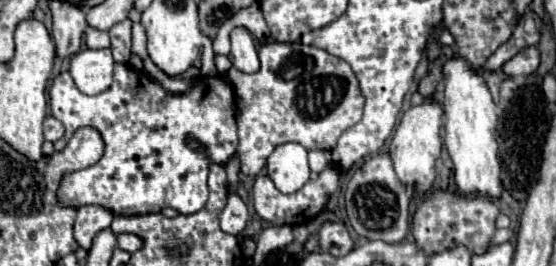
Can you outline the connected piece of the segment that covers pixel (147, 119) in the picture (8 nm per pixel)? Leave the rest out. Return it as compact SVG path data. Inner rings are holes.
M117 62L115 64L115 80L109 90L87 96L77 90L73 78L69 72L61 72L51 88L51 114L65 126L65 136L57 140L55 152L63 150L73 132L81 126L93 126L101 132L105 140L105 154L99 160L99 164L93 164L79 172L69 172L61 178L59 190L57 190L57 202L59 206L73 206L81 208L87 204L103 206L109 212L117 216L143 216L161 212L163 208L171 206L179 214L195 214L199 212L207 198L207 174L211 164L225 164L235 152L237 152L237 122L235 122L235 92L233 86L225 76L219 78L199 78L193 82L193 86L181 94L167 92L161 84L147 78L141 70L135 70L127 64ZM195 138L205 152L193 150L189 146L189 140Z

